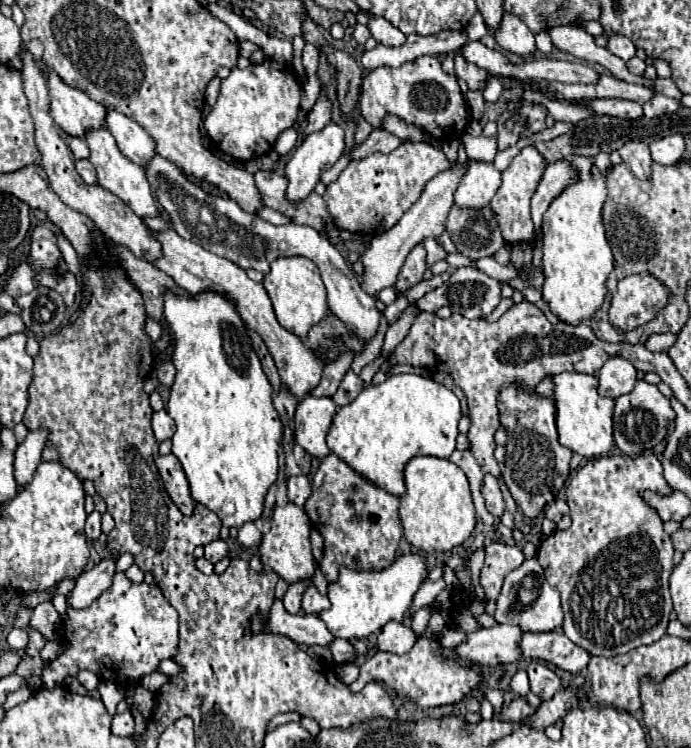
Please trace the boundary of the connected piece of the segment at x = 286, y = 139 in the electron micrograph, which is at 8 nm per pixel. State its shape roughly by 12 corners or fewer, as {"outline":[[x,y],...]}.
{"outline":[[287,129],[277,137],[275,151],[285,155],[295,147],[297,133]]}

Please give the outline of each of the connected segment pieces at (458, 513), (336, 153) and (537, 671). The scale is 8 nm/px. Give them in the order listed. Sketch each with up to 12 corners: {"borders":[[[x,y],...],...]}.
{"borders":[[[413,457],[401,499],[405,539],[451,551],[475,529],[465,473]],[[335,123],[309,135],[285,165],[287,197],[299,203],[341,157]],[[529,663],[531,691],[545,701],[561,679],[543,663]]]}

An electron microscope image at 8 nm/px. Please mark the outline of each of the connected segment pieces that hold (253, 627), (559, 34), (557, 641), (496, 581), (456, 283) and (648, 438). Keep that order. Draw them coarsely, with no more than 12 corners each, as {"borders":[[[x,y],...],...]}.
{"borders":[[[279,599],[249,621],[249,635],[273,631],[309,647],[333,635],[317,615],[289,615]],[[575,25],[549,29],[559,51],[599,63],[617,79],[653,87],[651,79],[627,71],[607,47]],[[525,633],[521,651],[569,673],[589,665],[589,651],[565,633]],[[491,543],[479,583],[497,599],[505,575],[523,563],[517,545]],[[473,267],[453,271],[415,307],[435,313],[449,305],[483,319],[501,301],[501,287]],[[647,381],[615,399],[615,445],[651,451],[667,437],[671,401]]]}

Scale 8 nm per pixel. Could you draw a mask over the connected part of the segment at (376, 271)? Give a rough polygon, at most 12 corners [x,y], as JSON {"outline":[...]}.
{"outline":[[451,163],[361,253],[361,287],[393,287],[405,255],[445,231],[469,163]]}

